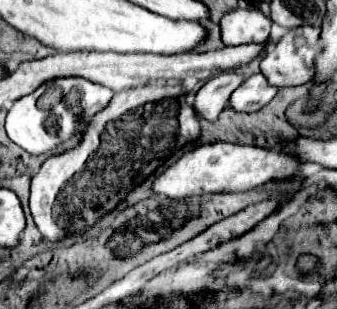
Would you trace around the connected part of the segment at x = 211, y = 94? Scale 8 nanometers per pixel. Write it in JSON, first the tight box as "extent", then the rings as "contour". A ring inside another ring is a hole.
{"extent":[193,72,245,122],"contour":[[[227,72],[227,74],[219,74],[215,78],[211,78],[197,94],[193,100],[193,110],[199,118],[215,122],[219,118],[219,114],[223,112],[223,108],[229,102],[231,92],[243,82],[245,78],[235,74],[235,72]]]}

